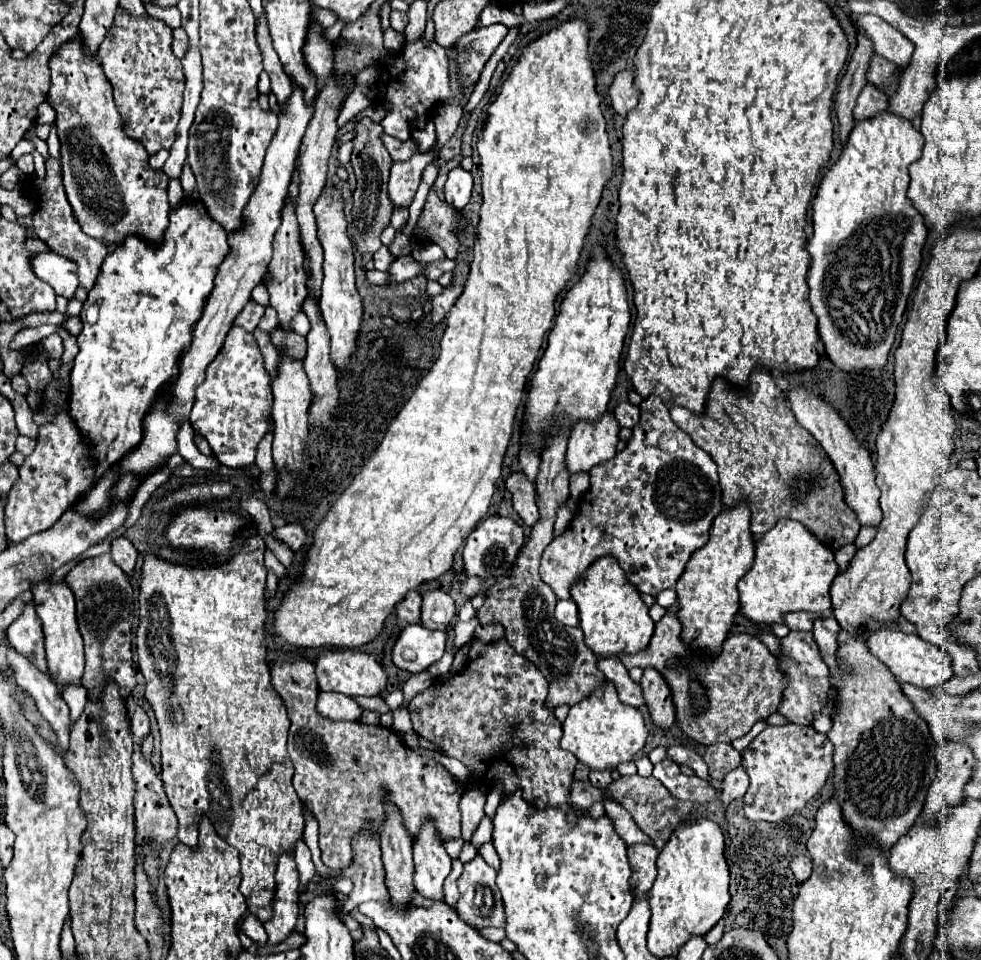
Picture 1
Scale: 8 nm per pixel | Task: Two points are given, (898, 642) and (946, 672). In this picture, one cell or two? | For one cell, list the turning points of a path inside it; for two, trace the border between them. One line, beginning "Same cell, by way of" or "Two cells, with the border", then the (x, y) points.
Same cell, by way of (915, 661), (930, 667), (940, 669)

